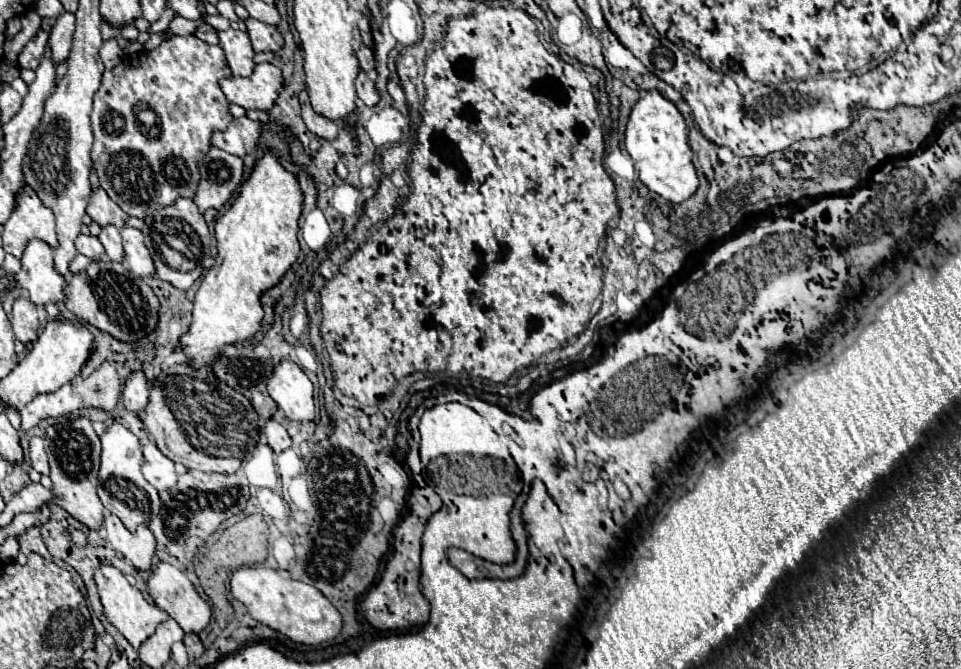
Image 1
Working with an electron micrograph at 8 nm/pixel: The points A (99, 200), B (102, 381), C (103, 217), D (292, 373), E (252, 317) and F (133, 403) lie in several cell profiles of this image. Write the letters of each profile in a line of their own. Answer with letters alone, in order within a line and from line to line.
A C
B
D
E
F

